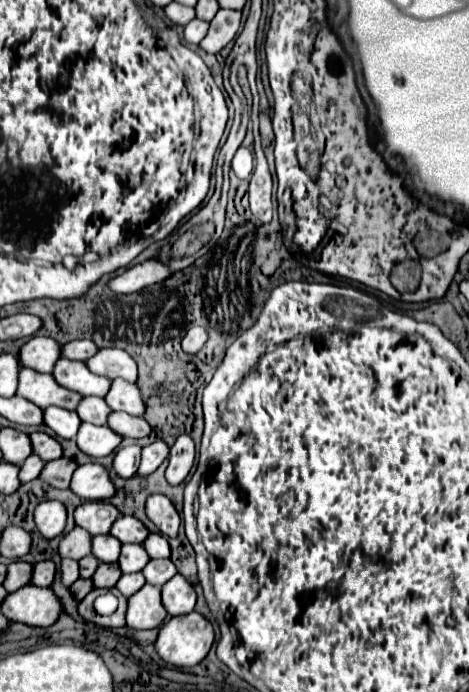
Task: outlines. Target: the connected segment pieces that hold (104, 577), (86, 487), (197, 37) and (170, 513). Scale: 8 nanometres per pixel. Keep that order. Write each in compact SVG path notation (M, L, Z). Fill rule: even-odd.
M100 563L100 569L94 573L92 581L96 581L96 587L112 589L120 577L122 577L122 571L116 563Z
M86 463L76 469L76 477L72 477L70 489L90 501L104 501L112 495L116 495L116 487L112 483L110 473L104 469L104 465L98 463Z
M192 19L192 21L184 27L184 39L186 39L186 43L198 45L198 43L206 37L208 27L210 27L210 23L208 23L208 21L202 21L202 19Z
M152 495L146 501L146 513L150 521L156 523L162 535L174 539L180 529L180 515L174 507L174 503L166 495Z

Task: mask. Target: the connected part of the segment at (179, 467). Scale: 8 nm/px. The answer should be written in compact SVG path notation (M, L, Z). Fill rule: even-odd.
M180 435L176 437L176 443L172 445L172 451L170 451L170 463L168 463L168 469L166 469L166 481L170 485L180 485L192 465L194 465L194 459L196 459L196 445L192 441L190 435Z

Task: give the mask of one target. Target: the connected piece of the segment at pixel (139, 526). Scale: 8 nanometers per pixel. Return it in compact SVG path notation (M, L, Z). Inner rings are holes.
M124 515L120 517L120 521L116 521L116 525L112 525L110 533L122 543L144 543L150 535L150 529L140 519Z

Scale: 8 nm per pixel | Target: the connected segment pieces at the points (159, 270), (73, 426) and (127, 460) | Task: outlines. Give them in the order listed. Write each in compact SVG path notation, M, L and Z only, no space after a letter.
M148 259L144 263L138 263L138 265L130 267L124 275L112 279L110 287L116 293L134 293L134 291L140 291L148 285L166 281L172 275L174 275L174 271L166 263L162 263L158 259Z
M48 407L44 409L44 423L54 431L56 437L74 439L82 425L82 419L78 417L76 411L68 411L62 407Z
M140 445L120 447L116 451L116 457L114 457L114 471L124 479L134 477L138 473L138 467L140 467L140 455L142 455Z

